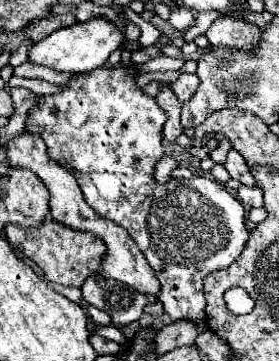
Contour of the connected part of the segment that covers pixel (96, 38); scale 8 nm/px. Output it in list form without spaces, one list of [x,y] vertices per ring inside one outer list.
[[[94,16],[86,22],[78,22],[74,26],[52,32],[48,38],[28,50],[28,60],[34,64],[50,66],[58,72],[88,72],[102,66],[110,58],[110,54],[124,44],[124,40],[124,32],[116,28],[114,22],[106,20],[104,16]]]

